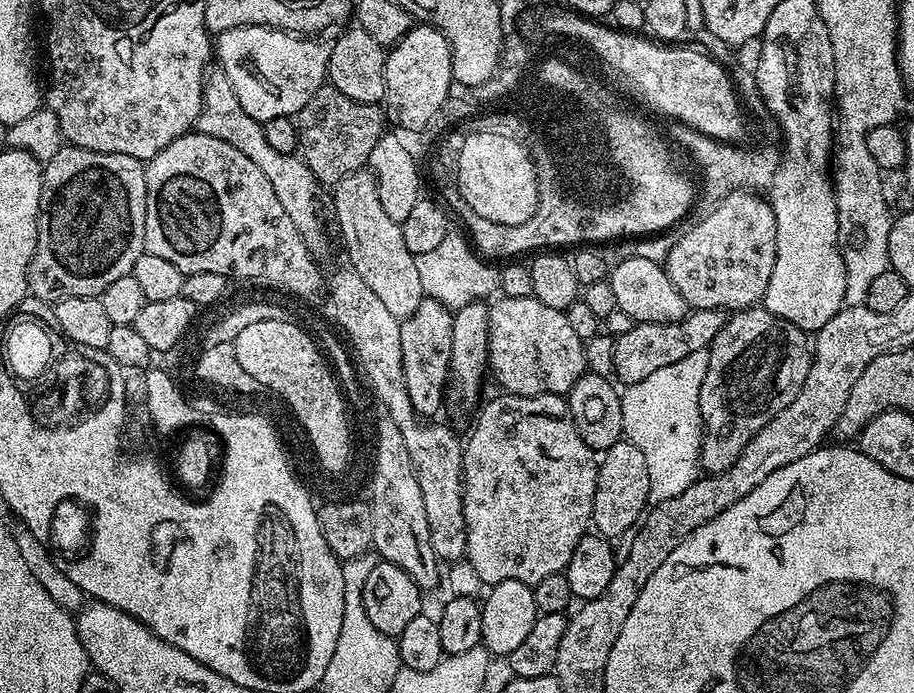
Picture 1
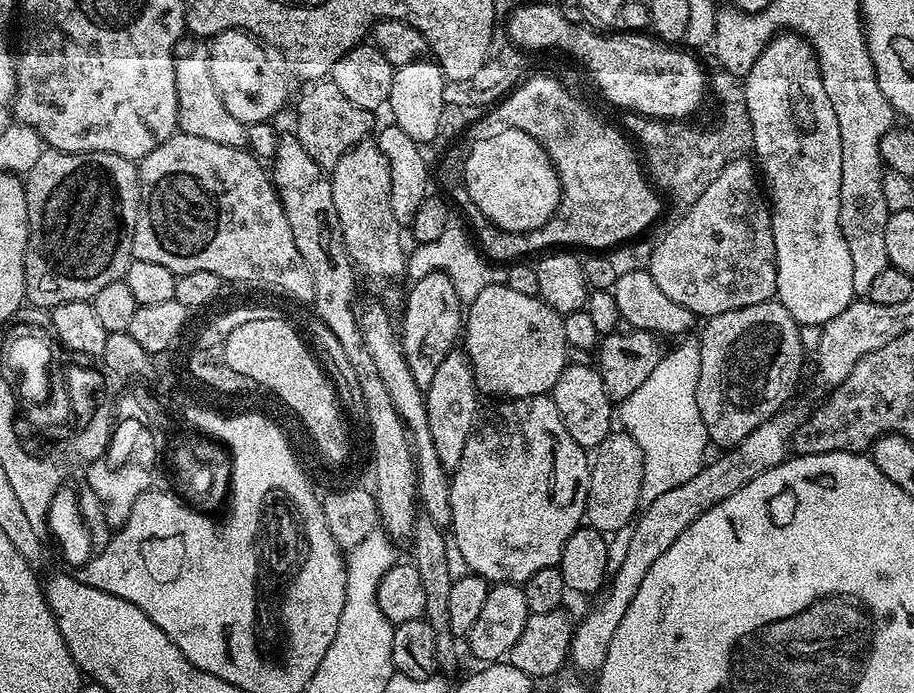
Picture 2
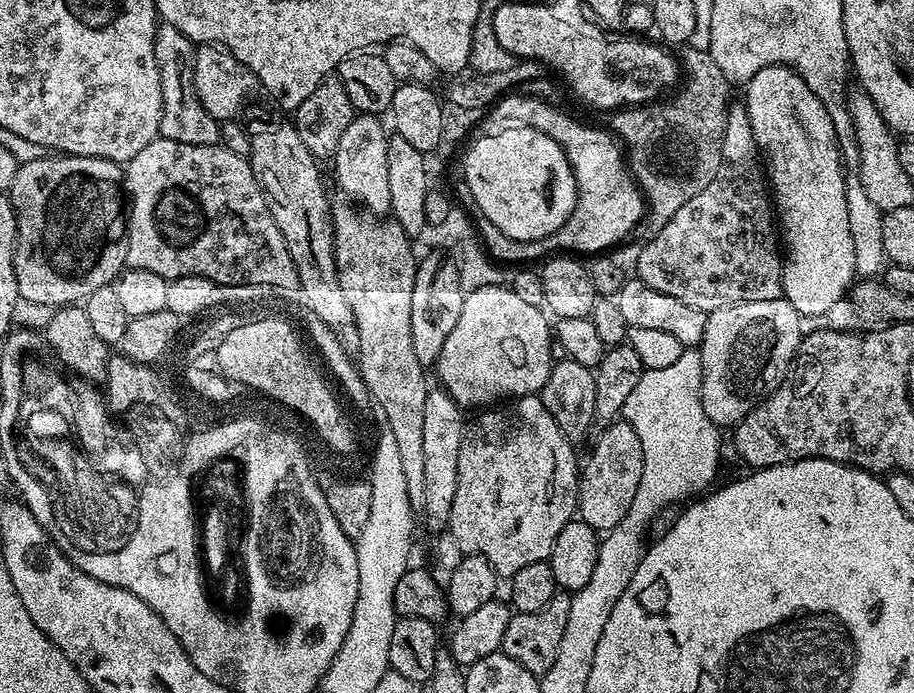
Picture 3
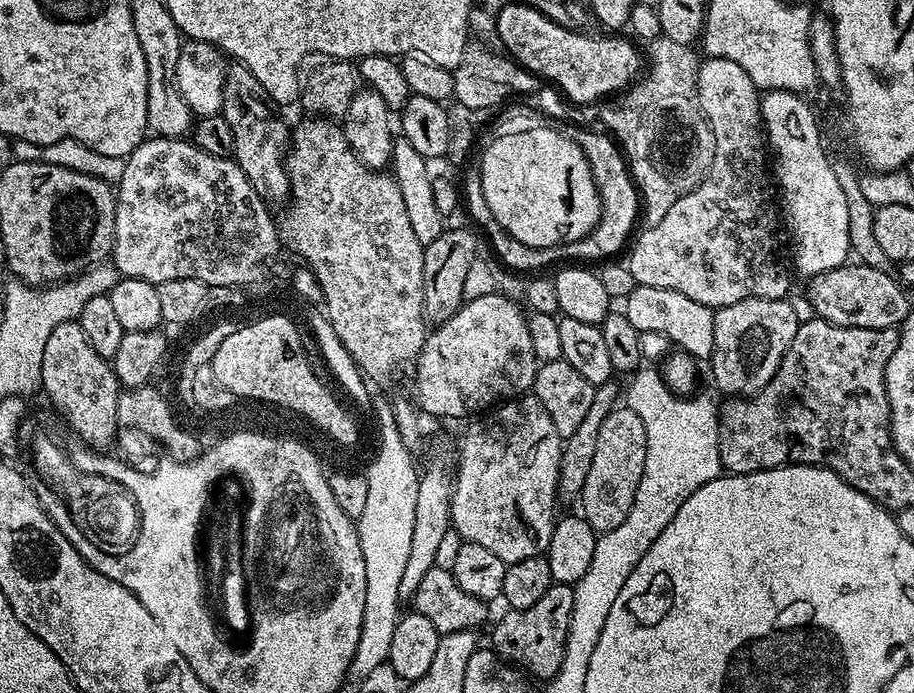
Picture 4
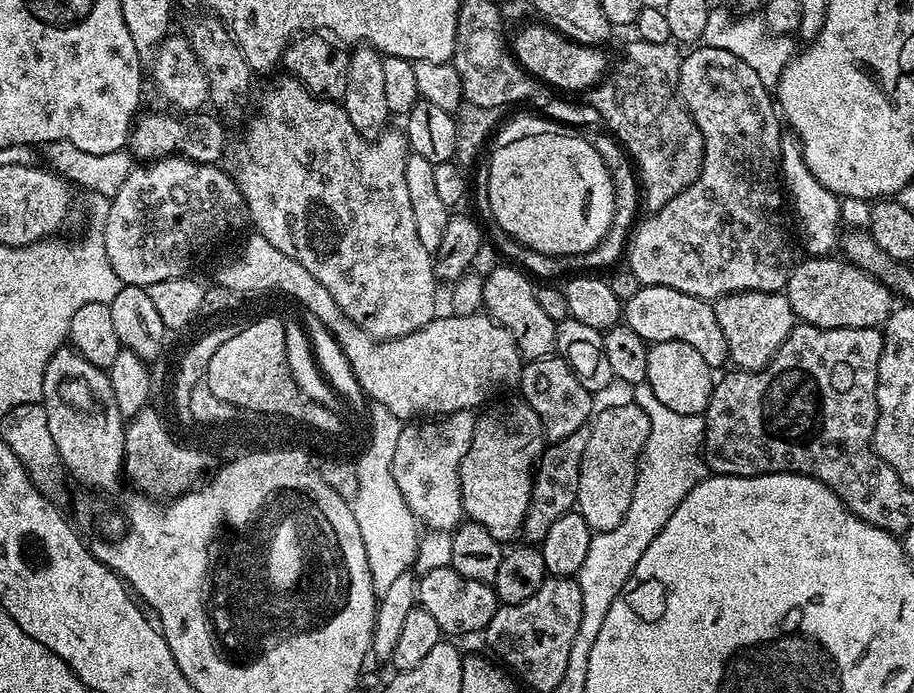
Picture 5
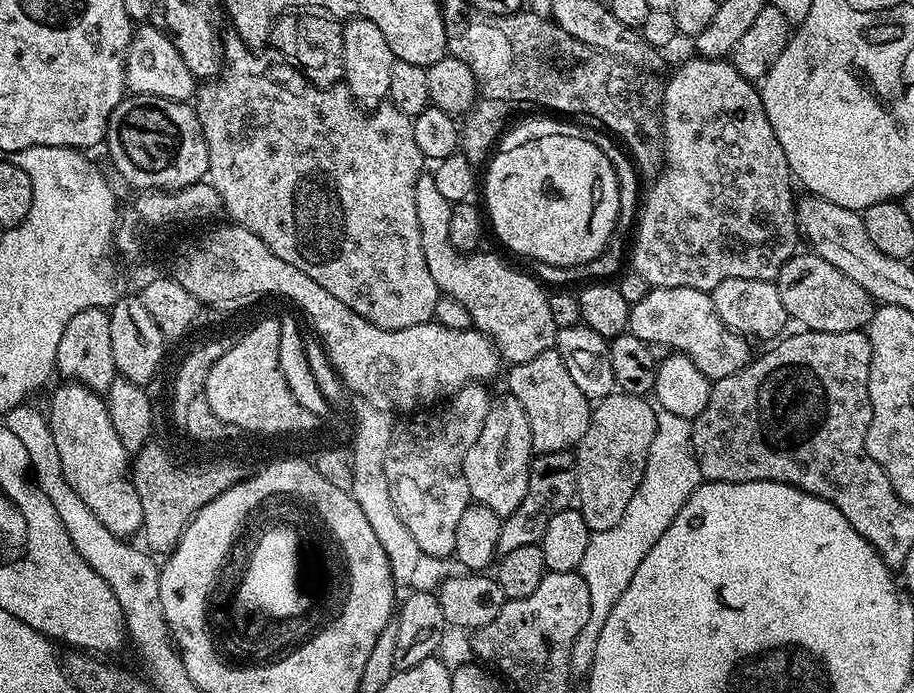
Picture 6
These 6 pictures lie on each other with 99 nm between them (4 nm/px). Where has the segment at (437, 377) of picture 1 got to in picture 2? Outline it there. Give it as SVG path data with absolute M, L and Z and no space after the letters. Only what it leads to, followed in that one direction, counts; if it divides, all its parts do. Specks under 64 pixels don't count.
M439 274L417 280L411 286L413 288L409 290L408 297L404 300L404 321L399 321L398 324L399 331L402 333L399 337L400 349L404 351L406 366L410 366L410 374L414 374L414 382L418 382L418 386L426 390L433 381L434 373L438 371L442 358L446 358L446 354L453 352L461 339L462 301L458 290L454 290L454 282Z

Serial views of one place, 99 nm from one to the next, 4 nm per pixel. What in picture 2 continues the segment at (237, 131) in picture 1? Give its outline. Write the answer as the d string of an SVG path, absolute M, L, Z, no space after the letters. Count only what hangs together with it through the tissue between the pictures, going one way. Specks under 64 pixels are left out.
M185 38L180 41L175 53L174 82L178 90L178 128L194 138L206 138L210 142L222 142L222 146L234 146L247 149L248 129L238 122L222 102L214 82L208 78L210 58L208 44L196 38Z

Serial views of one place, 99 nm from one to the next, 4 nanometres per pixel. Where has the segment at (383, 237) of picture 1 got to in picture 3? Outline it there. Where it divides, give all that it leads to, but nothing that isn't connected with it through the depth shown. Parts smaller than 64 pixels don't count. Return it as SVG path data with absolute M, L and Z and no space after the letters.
M376 114L353 115L350 126L346 126L334 153L336 180L340 183L341 190L350 199L357 200L352 202L361 209L372 214L384 214L390 209L390 169L386 166L389 133L384 132L384 124L380 120L383 119Z

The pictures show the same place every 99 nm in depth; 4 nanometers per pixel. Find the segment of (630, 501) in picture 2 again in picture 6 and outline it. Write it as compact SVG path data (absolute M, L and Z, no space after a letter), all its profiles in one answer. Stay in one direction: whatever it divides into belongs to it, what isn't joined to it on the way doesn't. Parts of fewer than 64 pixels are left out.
M617 390L593 407L586 434L574 449L576 500L589 533L610 530L622 522L622 514L626 514L638 482L642 482L655 433L654 410L645 397Z

